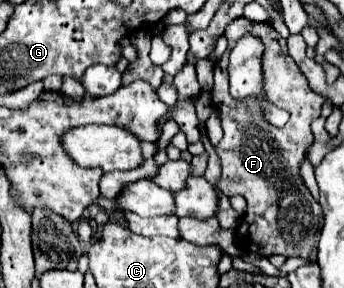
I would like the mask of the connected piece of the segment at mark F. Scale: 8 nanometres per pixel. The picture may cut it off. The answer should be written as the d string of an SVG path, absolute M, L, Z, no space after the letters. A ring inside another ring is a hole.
M237 17L233 19L227 27L225 27L225 37L229 41L229 47L225 51L225 55L215 63L215 85L211 91L211 99L213 105L219 107L219 115L223 121L223 139L217 145L217 155L221 159L221 179L219 179L219 189L225 195L243 195L247 199L247 215L243 217L241 225L237 227L237 241L241 241L239 245L245 251L253 251L259 255L285 255L285 257L305 257L305 259L315 259L317 257L317 237L321 231L321 205L311 197L309 189L305 187L303 179L299 177L299 167L307 157L307 149L313 145L313 133L311 133L311 121L319 117L321 113L321 105L327 101L327 97L315 93L309 87L307 77L301 73L301 69L297 67L297 63L293 61L293 57L287 51L287 43L285 39L269 25L269 23L257 23L257 21L249 21L245 17ZM243 35L259 35L265 51L261 57L261 67L263 73L263 83L266 99L279 109L289 111L291 119L283 125L283 127L275 127L263 117L263 113L259 107L258 101L254 97L247 97L243 101L235 101L229 95L229 53L235 47L235 43L243 37Z

